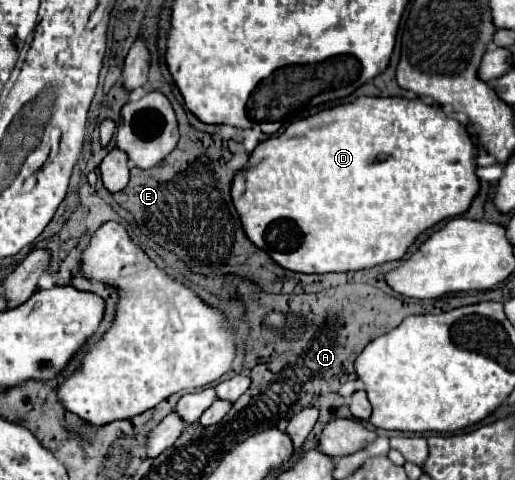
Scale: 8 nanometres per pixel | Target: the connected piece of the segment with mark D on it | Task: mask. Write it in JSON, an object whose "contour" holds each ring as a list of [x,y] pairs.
{"contour":[[[356,98],[354,102],[340,104],[328,110],[322,110],[314,116],[302,118],[292,122],[282,134],[270,136],[264,142],[260,142],[248,156],[248,162],[244,168],[240,168],[232,182],[232,204],[236,212],[240,214],[240,222],[244,226],[244,232],[248,240],[254,242],[260,250],[264,250],[278,266],[292,270],[292,272],[306,272],[306,274],[324,274],[324,272],[350,272],[350,270],[362,270],[376,264],[400,260],[408,246],[418,238],[420,232],[432,228],[434,224],[460,216],[468,210],[472,198],[478,192],[478,178],[474,174],[476,162],[472,156],[472,142],[462,124],[448,118],[440,108],[428,106],[422,100],[406,100],[406,98]]]}

